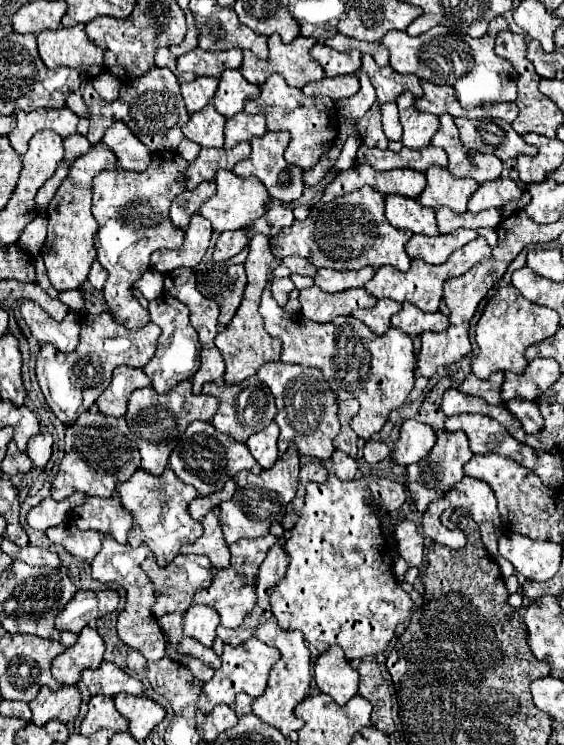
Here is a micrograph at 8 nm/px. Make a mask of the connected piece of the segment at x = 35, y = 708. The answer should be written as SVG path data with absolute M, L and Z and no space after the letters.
M61 686L59 690L41 688L35 700L29 702L33 718L31 722L37 726L43 726L49 720L61 720L63 724L73 722L79 714L81 706L81 694L75 686Z

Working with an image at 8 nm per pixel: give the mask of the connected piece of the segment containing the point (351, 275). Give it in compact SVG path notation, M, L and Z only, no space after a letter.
M371 266L361 268L361 270L327 270L327 268L321 268L315 274L315 284L323 292L341 292L347 288L365 286L365 282L371 280L373 274L375 274L375 268L371 268Z

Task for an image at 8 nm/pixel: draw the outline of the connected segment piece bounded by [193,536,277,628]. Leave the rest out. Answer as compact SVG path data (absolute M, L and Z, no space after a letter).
M267 536L263 540L239 540L239 544L229 546L231 548L231 564L223 570L217 570L213 576L213 582L209 588L195 592L193 602L207 604L217 610L221 616L221 624L227 628L237 628L247 614L251 614L255 602L257 602L257 576L259 566L263 564L269 548L275 544L275 536Z

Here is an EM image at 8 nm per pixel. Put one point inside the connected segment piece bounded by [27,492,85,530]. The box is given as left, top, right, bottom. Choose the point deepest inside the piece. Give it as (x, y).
(48, 513)

